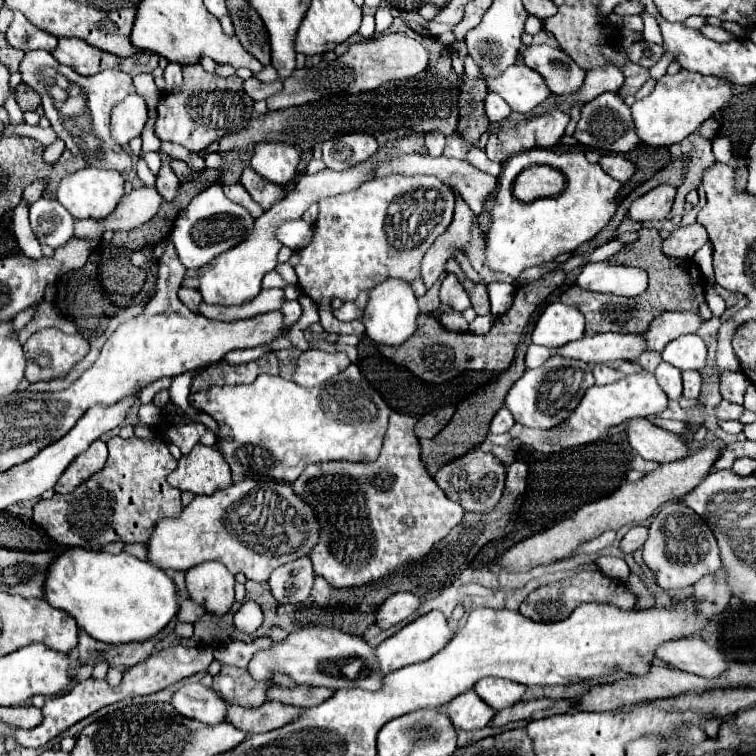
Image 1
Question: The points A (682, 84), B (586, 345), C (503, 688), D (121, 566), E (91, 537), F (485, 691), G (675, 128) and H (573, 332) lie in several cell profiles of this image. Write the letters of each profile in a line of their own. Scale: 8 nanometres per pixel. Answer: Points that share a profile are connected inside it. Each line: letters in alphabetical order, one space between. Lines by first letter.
A G
B
C F
D
E
H

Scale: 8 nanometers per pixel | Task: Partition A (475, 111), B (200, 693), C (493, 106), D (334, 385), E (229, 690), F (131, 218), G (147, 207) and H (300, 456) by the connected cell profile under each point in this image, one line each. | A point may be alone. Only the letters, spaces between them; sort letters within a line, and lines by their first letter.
A
B
C
D H
E
F G

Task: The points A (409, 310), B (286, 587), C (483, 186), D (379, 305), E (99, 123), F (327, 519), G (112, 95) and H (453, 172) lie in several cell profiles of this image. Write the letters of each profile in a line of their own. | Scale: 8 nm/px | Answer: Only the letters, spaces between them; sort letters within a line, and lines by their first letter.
A D
B
C H
E G
F

